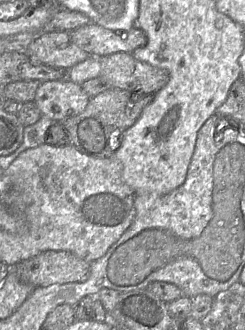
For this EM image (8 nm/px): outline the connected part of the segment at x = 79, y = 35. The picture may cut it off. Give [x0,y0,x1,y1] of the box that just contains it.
[70,23,147,57]

